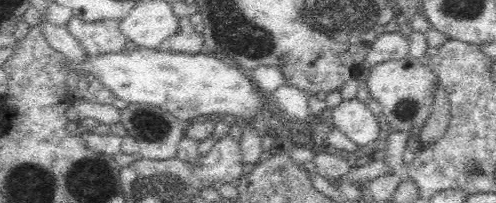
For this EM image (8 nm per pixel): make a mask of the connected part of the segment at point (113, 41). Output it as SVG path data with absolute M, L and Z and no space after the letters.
M72 17L68 20L66 28L89 55L104 55L127 50L127 37L120 31L118 20L87 22Z

